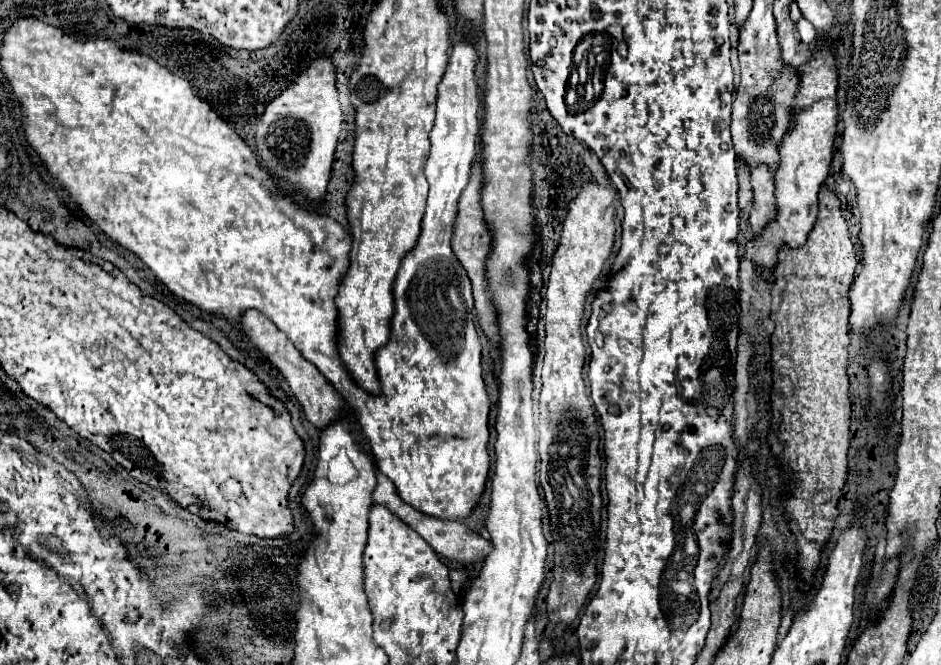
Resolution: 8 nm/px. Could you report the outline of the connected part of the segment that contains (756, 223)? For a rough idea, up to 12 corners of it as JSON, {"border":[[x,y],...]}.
{"border":[[752,170],[750,226],[758,236],[778,212],[774,176]]}

